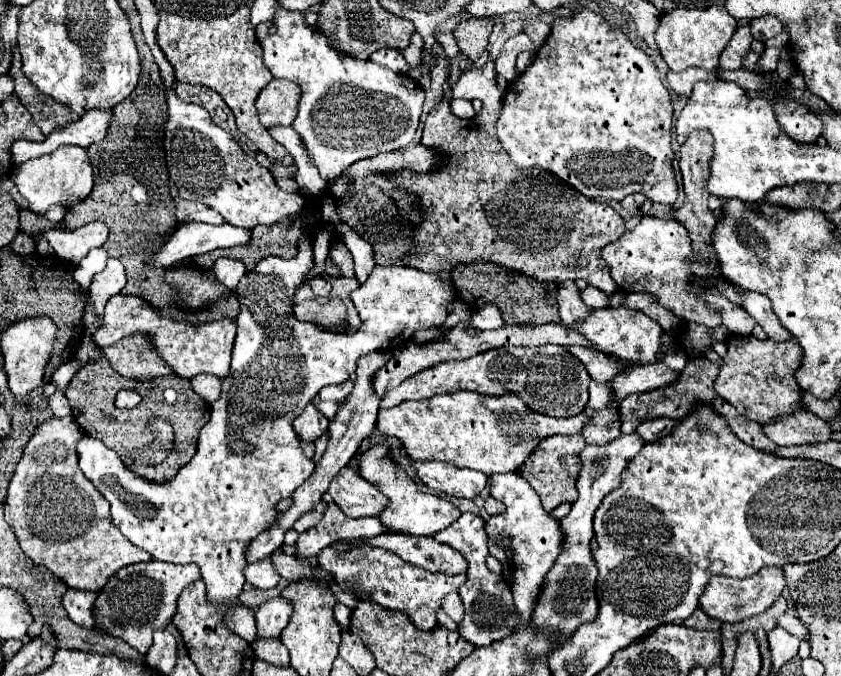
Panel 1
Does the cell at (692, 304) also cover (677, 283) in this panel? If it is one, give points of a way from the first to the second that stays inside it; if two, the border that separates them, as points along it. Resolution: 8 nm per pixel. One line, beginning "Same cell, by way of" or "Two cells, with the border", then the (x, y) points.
Same cell, by way of (683, 295)

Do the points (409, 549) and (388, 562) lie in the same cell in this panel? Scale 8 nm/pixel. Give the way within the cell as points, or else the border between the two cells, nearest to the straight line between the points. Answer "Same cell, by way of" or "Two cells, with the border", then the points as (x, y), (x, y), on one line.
Two cells, with the border (367, 542), (374, 547), (386, 548), (397, 554), (405, 562), (432, 573), (448, 574), (449, 576), (466, 574)

